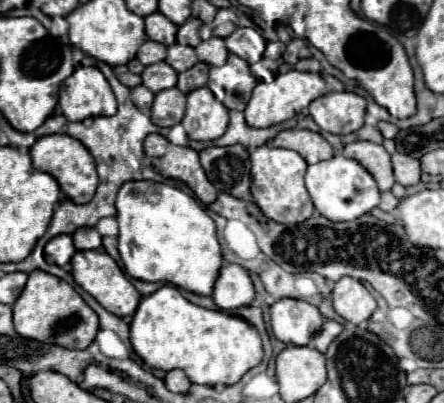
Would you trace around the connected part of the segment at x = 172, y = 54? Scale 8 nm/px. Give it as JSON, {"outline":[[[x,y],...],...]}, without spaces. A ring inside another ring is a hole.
{"outline":[[[173,44],[167,48],[167,58],[165,62],[169,66],[173,66],[177,72],[189,70],[191,66],[195,66],[199,62],[195,50],[191,46],[181,46],[181,44]]]}

